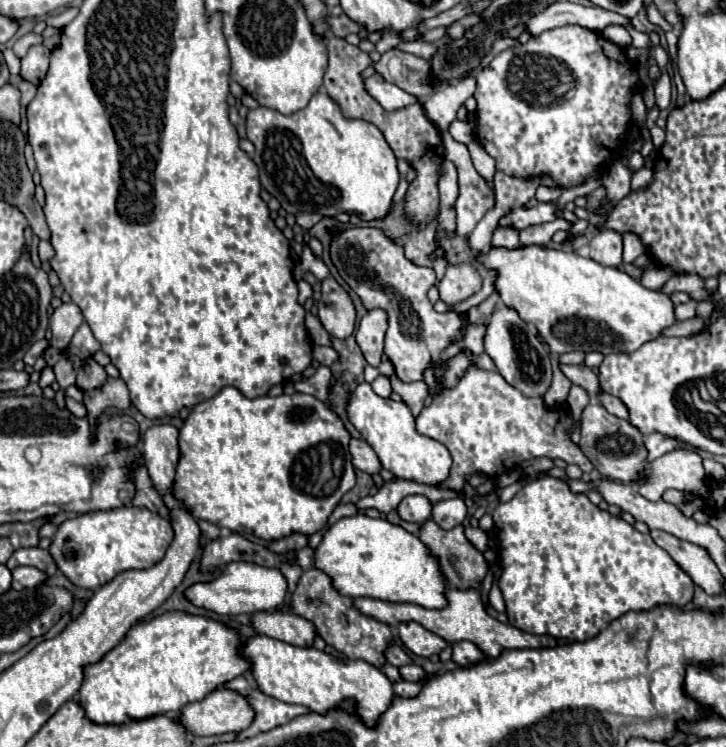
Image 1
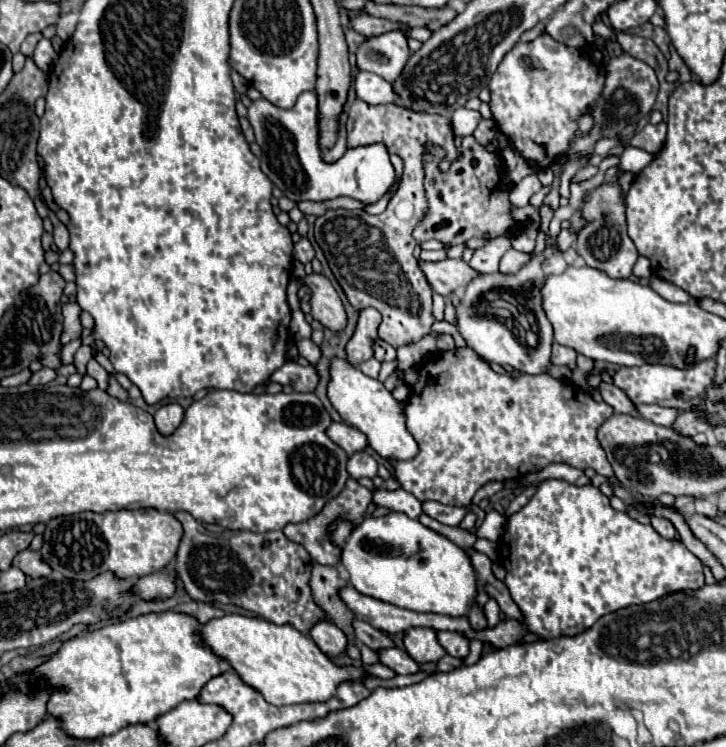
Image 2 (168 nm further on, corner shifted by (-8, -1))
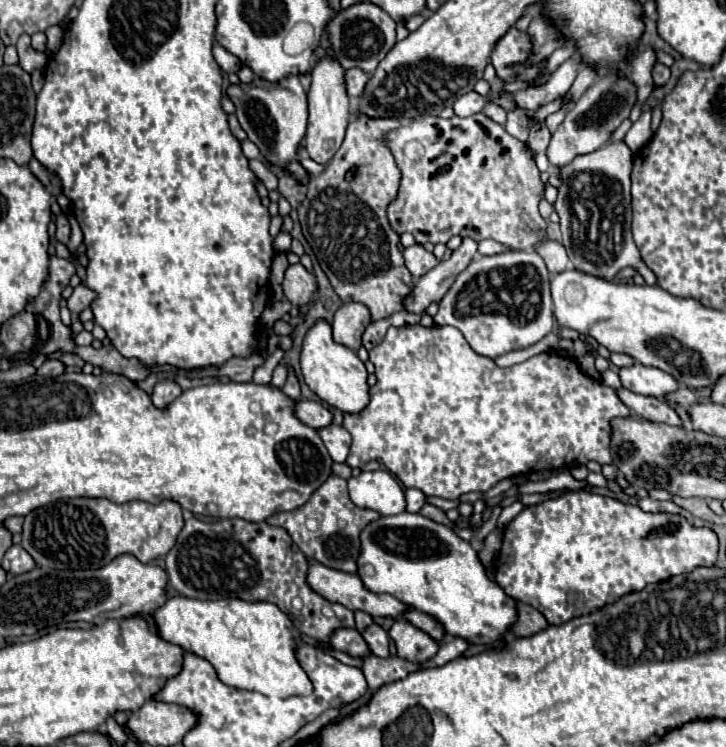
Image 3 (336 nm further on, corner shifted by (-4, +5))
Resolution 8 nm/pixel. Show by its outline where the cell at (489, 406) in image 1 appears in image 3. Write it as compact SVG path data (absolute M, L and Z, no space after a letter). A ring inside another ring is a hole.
M416 323L416 325L404 325L404 327L390 327L386 331L384 339L374 349L370 349L368 355L370 355L370 361L374 363L374 367L376 367L376 371L374 371L376 385L370 387L370 393L368 393L370 401L368 401L368 407L364 407L364 411L344 413L344 427L352 435L352 445L350 445L350 453L346 457L346 465L362 467L370 459L376 459L376 461L380 459L384 463L384 467L402 481L404 487L420 489L424 495L436 495L436 497L442 497L442 499L458 499L460 495L470 493L470 491L484 493L490 487L494 487L498 481L510 479L510 477L522 475L522 473L566 469L574 463L584 465L588 461L608 465L608 463L612 463L612 459L610 459L612 425L610 423L616 417L630 417L632 415L632 411L628 411L628 407L624 407L624 403L620 403L616 389L602 385L600 381L584 375L580 371L580 365L576 363L576 357L572 357L572 355L562 355L558 351L546 351L546 353L538 353L538 355L530 357L524 363L500 369L500 367L494 365L492 359L488 359L484 355L476 355L476 351L472 351L468 341L464 339L464 335L456 327L448 327L448 325L424 327L424 325Z

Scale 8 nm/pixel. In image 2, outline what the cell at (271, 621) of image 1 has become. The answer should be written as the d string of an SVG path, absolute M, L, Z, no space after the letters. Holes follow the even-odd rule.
M318 621L316 625L312 625L310 629L310 639L318 645L318 649L322 653L326 653L328 657L338 657L344 653L348 639L346 635L330 621Z

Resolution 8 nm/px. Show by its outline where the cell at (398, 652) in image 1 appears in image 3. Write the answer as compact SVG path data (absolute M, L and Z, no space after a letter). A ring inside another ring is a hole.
M188 517L176 545L166 555L166 571L170 585L186 597L212 601L226 597L270 601L292 619L300 633L316 641L326 643L334 631L354 627L354 615L350 609L326 601L308 587L308 561L282 527L252 523L246 519L220 519L214 523L204 523L196 517ZM322 607L330 607L334 615L326 617Z

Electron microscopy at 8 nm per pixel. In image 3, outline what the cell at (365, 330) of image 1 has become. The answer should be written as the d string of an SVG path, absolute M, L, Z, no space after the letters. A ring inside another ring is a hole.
M344 303L338 307L332 319L332 333L334 343L340 343L344 347L350 347L352 351L358 351L362 345L362 333L372 323L368 307L364 303Z

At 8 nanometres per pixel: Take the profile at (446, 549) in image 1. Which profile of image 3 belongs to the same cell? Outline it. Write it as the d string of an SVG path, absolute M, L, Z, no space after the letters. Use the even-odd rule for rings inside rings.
M518 603L518 623L512 629L514 637L530 637L546 627L548 627L548 621L544 619L544 615L538 609Z

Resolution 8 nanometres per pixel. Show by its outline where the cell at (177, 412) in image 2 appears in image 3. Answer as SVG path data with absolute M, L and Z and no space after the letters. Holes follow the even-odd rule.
M172 379L158 381L156 387L154 387L154 391L152 391L152 403L162 409L168 403L172 403L180 393L182 393L182 389L180 389L180 385L176 381L172 381Z

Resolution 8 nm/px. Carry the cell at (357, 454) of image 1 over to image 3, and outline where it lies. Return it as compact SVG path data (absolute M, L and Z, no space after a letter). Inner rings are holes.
M298 399L296 401L296 417L314 429L326 427L332 423L332 413L328 409L324 409L320 403L316 401L306 401L306 399Z

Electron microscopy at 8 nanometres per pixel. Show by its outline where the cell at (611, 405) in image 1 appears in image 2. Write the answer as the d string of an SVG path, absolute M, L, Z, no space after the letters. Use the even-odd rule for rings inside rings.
M636 405L636 411L640 413L642 419L652 421L656 425L664 425L664 427L672 427L678 413L676 409L666 409L660 405Z

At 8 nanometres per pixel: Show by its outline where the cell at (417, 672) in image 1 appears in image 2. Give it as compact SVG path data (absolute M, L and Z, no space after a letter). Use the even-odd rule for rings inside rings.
M384 649L378 653L380 655L380 663L390 667L392 671L396 671L398 675L414 675L418 673L418 663L412 661L412 657L408 657L408 653L404 649Z

